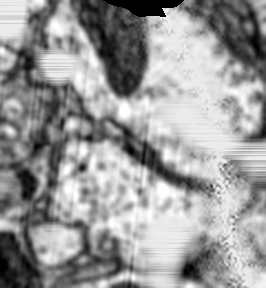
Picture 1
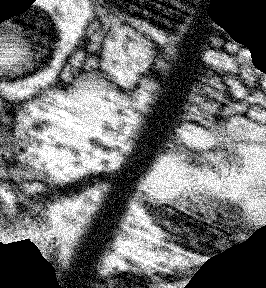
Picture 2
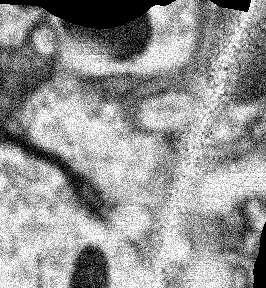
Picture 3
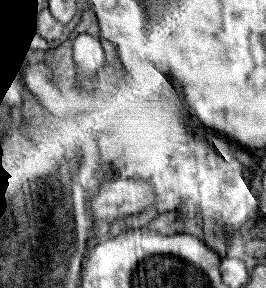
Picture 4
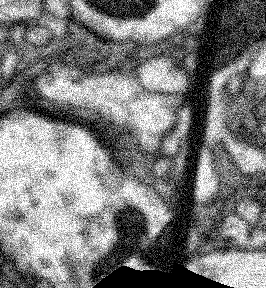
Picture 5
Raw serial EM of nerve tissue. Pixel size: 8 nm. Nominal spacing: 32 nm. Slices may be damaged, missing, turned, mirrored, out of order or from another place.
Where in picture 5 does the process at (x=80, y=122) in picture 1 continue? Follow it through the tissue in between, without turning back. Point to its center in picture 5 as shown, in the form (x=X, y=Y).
(x=162, y=166)

